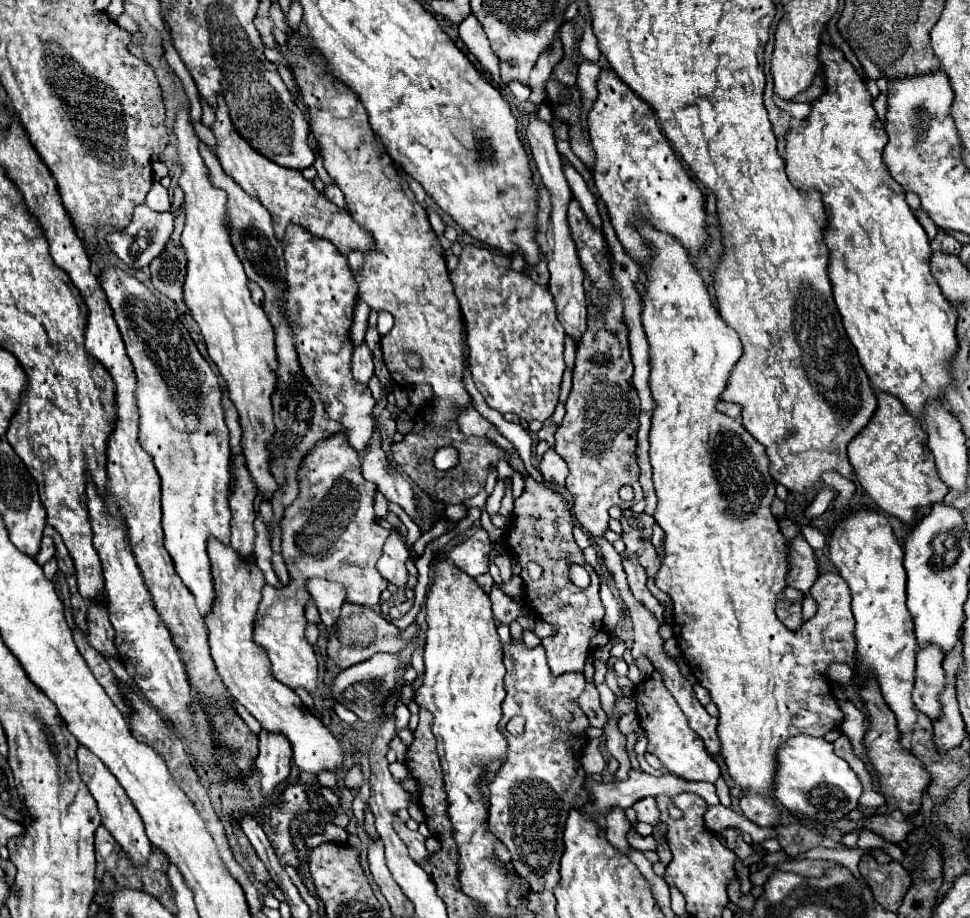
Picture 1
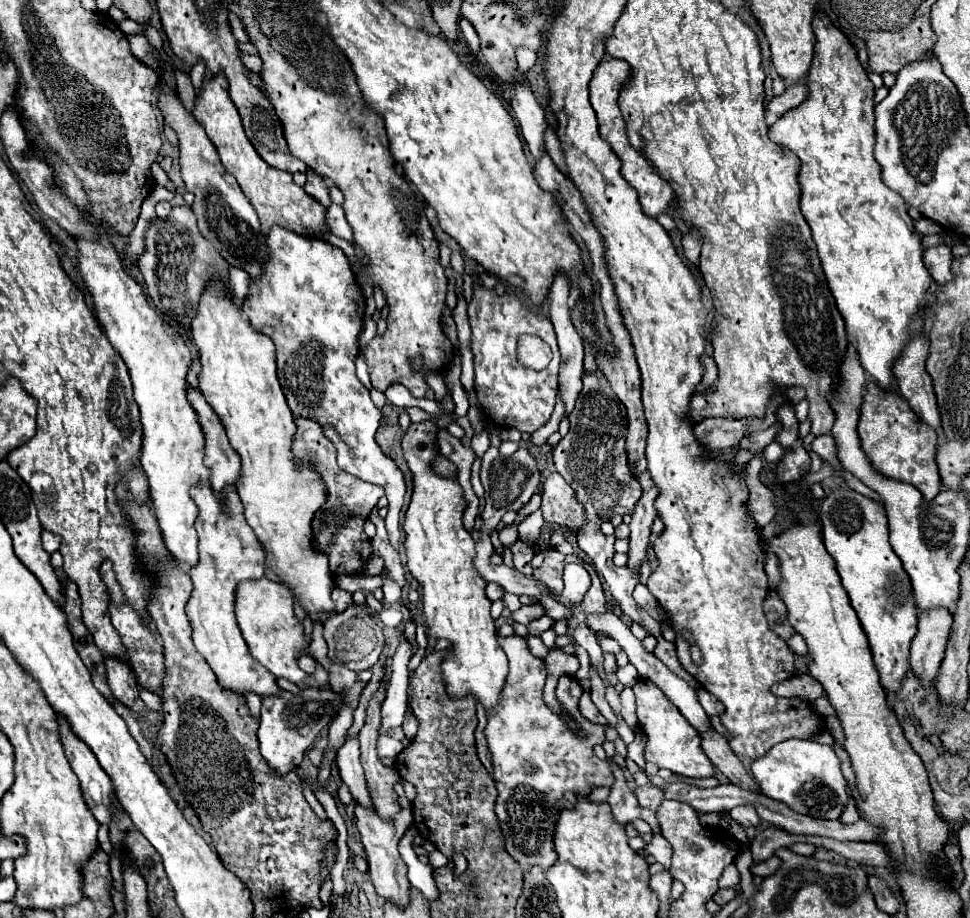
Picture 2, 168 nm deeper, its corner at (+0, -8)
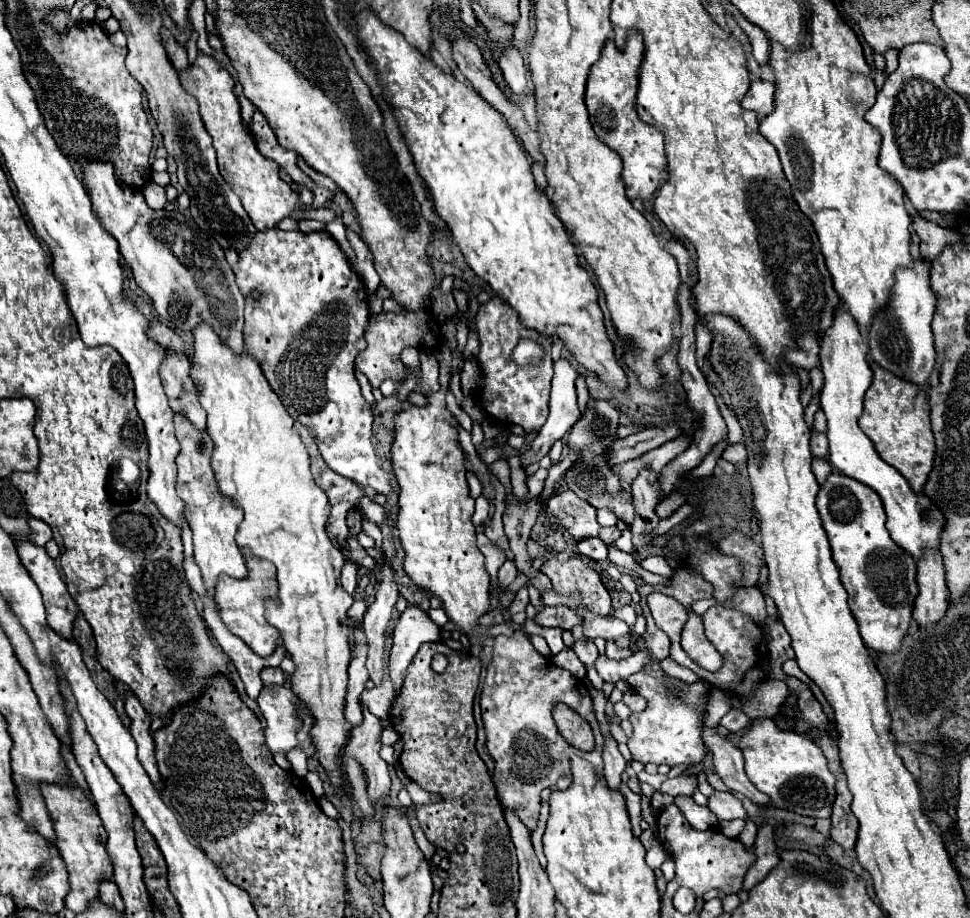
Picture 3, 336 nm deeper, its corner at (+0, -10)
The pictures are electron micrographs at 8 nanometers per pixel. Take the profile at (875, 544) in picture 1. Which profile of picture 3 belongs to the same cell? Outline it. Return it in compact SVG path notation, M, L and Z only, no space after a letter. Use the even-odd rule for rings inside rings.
M833 472L817 494L817 510L821 512L833 560L849 594L849 606L865 646L877 654L897 654L913 622L913 606L919 594L917 566L913 558L889 538L877 492L849 476Z

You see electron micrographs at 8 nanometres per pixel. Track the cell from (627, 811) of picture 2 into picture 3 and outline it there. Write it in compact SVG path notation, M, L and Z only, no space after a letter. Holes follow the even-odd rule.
M607 740L605 742L603 762L605 762L605 780L607 780L609 788L619 790L621 788L621 774L623 774L627 762L621 756L621 752L617 750L617 742L615 740Z

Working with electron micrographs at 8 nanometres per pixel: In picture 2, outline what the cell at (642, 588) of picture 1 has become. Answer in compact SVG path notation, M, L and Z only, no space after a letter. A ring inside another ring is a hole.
M643 472L643 476L639 478L641 486L643 486L643 496L637 502L637 508L631 516L631 550L629 550L629 568L635 568L637 564L643 562L645 554L647 554L647 546L649 546L649 536L651 536L651 524L657 516L657 508L655 508L655 498L659 496L659 488L655 486L653 478L649 472Z

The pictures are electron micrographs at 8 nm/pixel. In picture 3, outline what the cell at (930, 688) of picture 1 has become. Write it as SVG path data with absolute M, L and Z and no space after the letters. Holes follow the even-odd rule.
M929 554L919 562L917 570L919 596L913 610L913 620L917 626L927 628L945 618L949 608L949 590L945 584L945 570L941 554Z

